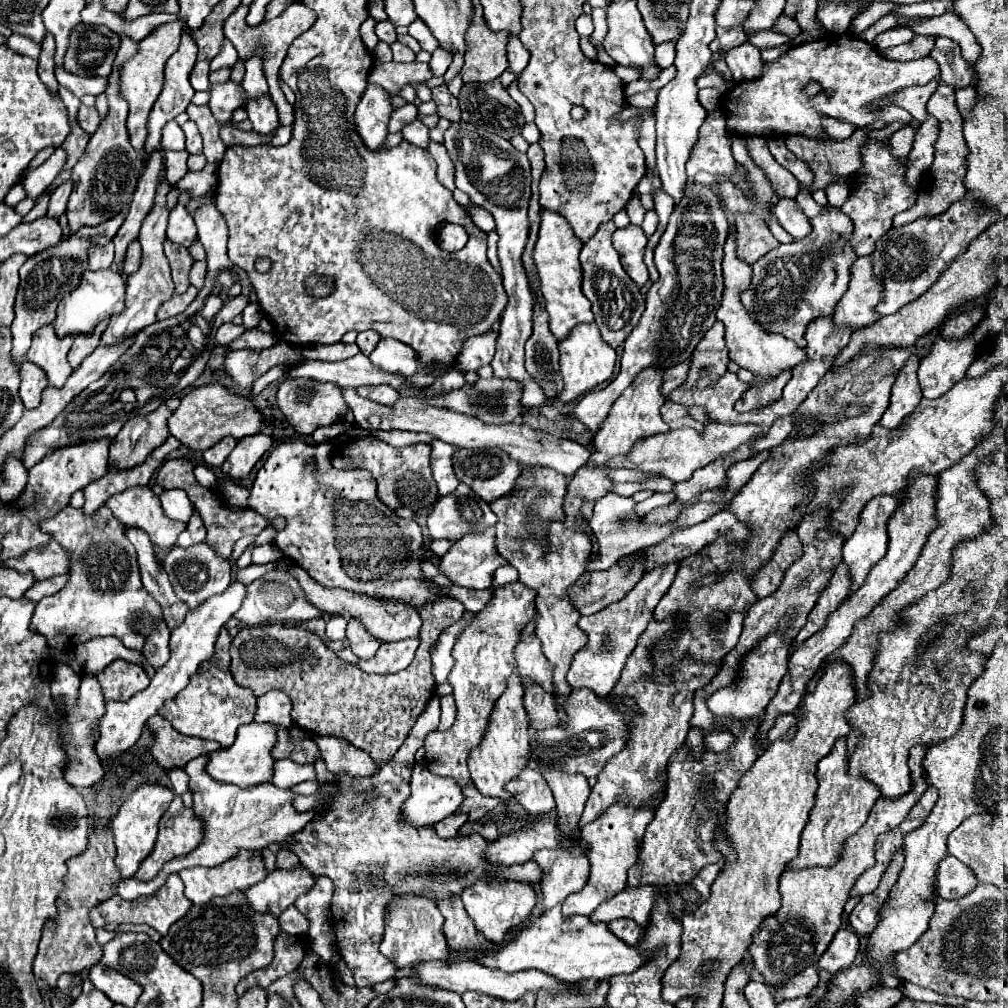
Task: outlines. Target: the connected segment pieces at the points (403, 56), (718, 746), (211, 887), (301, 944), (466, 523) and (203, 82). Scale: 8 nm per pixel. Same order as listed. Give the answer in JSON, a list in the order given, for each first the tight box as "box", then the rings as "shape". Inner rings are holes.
[{"box":[391,43,415,63],"shape":[[[393,43],[391,49],[393,49],[393,61],[403,61],[405,63],[405,61],[413,61],[415,59],[415,53],[409,47],[401,45],[401,43]]]},{"box":[705,731,733,753],"shape":[[[715,731],[715,733],[711,733],[711,735],[705,739],[705,745],[707,745],[707,749],[711,749],[711,751],[715,751],[715,753],[717,753],[717,751],[729,749],[731,741],[733,741],[731,733],[725,733],[725,731]]]},{"box":[179,851,267,905],"shape":[[[239,851],[239,857],[233,857],[217,867],[191,867],[191,869],[183,869],[179,871],[179,877],[181,881],[185,883],[185,897],[193,903],[193,905],[205,905],[207,901],[211,901],[211,897],[217,897],[217,895],[227,895],[231,893],[233,889],[249,889],[251,885],[263,881],[267,875],[265,871],[265,865],[263,865],[263,857],[261,853],[255,853],[255,851]]]},{"box":[237,933,307,997],"shape":[[[281,933],[275,941],[275,961],[267,969],[259,969],[243,977],[243,981],[237,985],[237,995],[241,997],[251,987],[267,989],[273,981],[295,971],[305,957],[305,947],[307,947],[305,939]]]},{"box":[427,483,497,543],"shape":[[[459,483],[455,493],[449,493],[447,497],[439,497],[437,503],[433,505],[427,517],[427,535],[429,539],[449,539],[451,543],[455,543],[469,533],[481,533],[489,527],[495,527],[495,523],[497,517],[489,509],[489,503],[485,503],[479,495],[475,495],[467,485]]]},{"box":[191,61,211,91],"shape":[[[199,61],[193,71],[191,71],[191,87],[195,91],[209,91],[211,83],[209,83],[209,61]]]}]

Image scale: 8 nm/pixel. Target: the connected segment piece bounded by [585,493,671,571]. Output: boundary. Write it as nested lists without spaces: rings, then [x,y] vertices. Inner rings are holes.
[[[607,493],[605,497],[601,497],[601,501],[595,503],[595,513],[593,513],[591,521],[589,521],[589,527],[591,527],[591,533],[597,539],[599,549],[597,549],[597,557],[589,557],[585,571],[609,569],[625,553],[633,553],[633,551],[643,549],[647,545],[655,545],[655,543],[663,541],[663,537],[667,537],[667,533],[671,533],[671,529],[667,529],[667,525],[645,527],[641,523],[641,517],[633,517],[633,511],[631,511],[633,505],[635,505],[635,501],[631,497],[621,497],[621,495],[615,495],[615,493]],[[619,517],[629,517],[629,521],[625,525],[621,525]]]

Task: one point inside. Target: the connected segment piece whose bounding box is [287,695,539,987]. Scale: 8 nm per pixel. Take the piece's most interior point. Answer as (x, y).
(361, 844)

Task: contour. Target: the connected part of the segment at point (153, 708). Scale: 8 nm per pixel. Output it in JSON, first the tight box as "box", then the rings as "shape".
{"box":[95,581,247,759],"shape":[[[233,581],[227,587],[227,593],[221,593],[219,597],[211,597],[211,599],[203,601],[203,605],[199,605],[197,609],[191,609],[187,613],[183,625],[179,629],[171,631],[171,639],[169,639],[171,659],[167,661],[167,665],[163,665],[161,669],[155,671],[155,675],[151,677],[149,687],[145,691],[133,695],[125,703],[107,701],[107,713],[99,723],[101,737],[99,737],[97,745],[95,745],[95,751],[97,751],[97,755],[101,759],[115,759],[123,751],[131,749],[135,745],[135,741],[141,737],[147,719],[153,717],[163,707],[165,701],[175,699],[175,693],[179,693],[181,689],[187,687],[189,677],[199,669],[199,665],[203,661],[211,659],[217,633],[231,619],[231,615],[241,607],[241,603],[245,599],[245,591],[247,591],[247,587],[241,581]]]}

